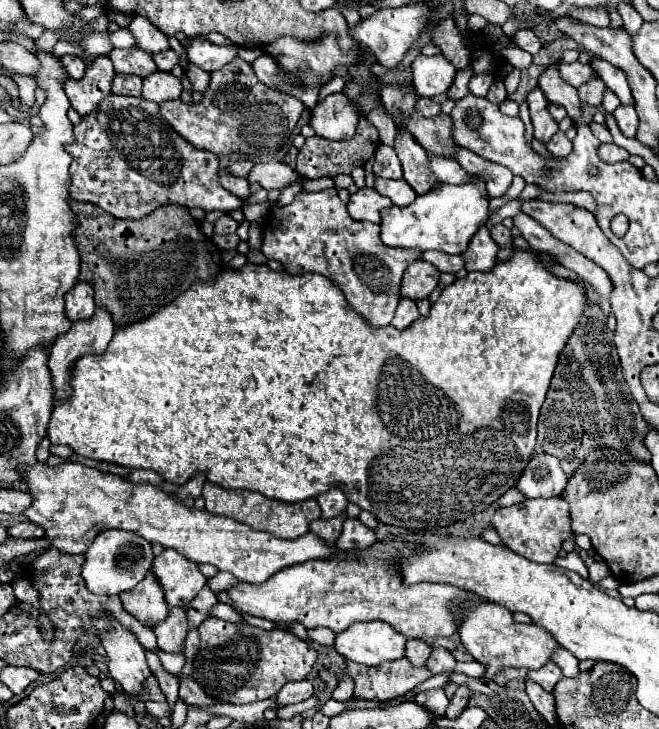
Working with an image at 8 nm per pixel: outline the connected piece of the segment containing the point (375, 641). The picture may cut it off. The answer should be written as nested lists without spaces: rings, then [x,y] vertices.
[[[359,622],[335,638],[335,648],[345,658],[379,666],[385,660],[399,660],[405,656],[407,636],[391,630],[385,622]]]

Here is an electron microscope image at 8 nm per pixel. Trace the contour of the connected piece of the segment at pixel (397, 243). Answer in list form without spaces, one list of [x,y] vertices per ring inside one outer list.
[[[471,176],[463,186],[435,184],[427,194],[417,196],[411,206],[391,206],[381,214],[381,240],[395,248],[421,248],[443,250],[447,254],[461,254],[467,250],[469,240],[489,220],[489,194],[481,176]]]

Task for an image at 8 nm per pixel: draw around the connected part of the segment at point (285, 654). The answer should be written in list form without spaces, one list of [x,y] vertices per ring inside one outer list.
[[[207,618],[197,630],[201,644],[193,658],[193,678],[203,686],[207,696],[217,702],[247,704],[275,698],[283,684],[305,680],[317,660],[315,650],[285,630],[263,630],[219,618]]]

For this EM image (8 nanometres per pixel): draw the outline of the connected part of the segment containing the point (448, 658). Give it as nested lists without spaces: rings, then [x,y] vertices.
[[[435,648],[433,654],[429,656],[427,660],[427,668],[433,672],[433,674],[443,674],[443,672],[449,672],[453,670],[457,664],[455,656],[447,650],[447,648]]]

